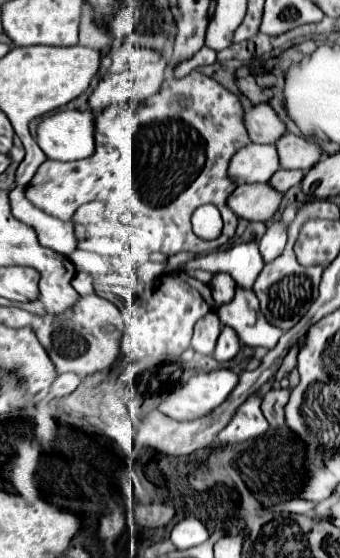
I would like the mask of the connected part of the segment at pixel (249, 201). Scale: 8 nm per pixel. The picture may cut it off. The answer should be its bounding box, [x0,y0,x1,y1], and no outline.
[227,183,281,221]

